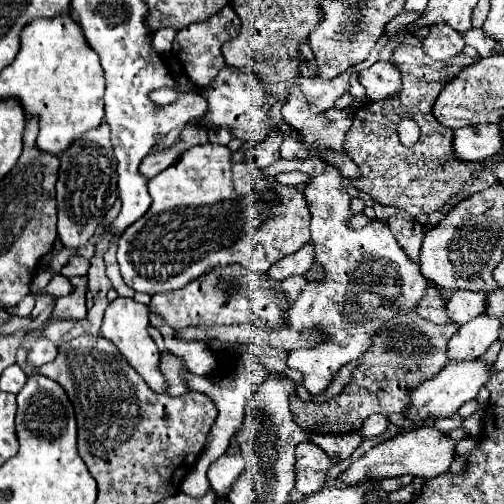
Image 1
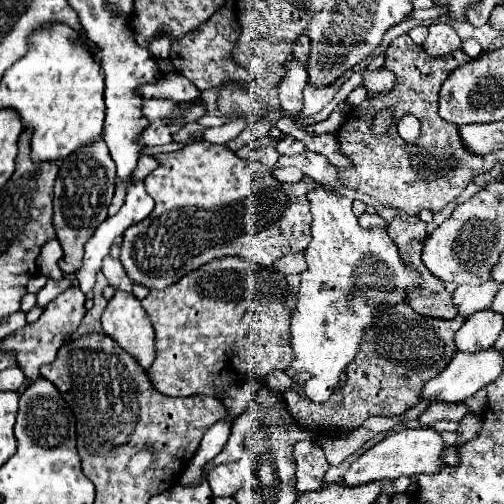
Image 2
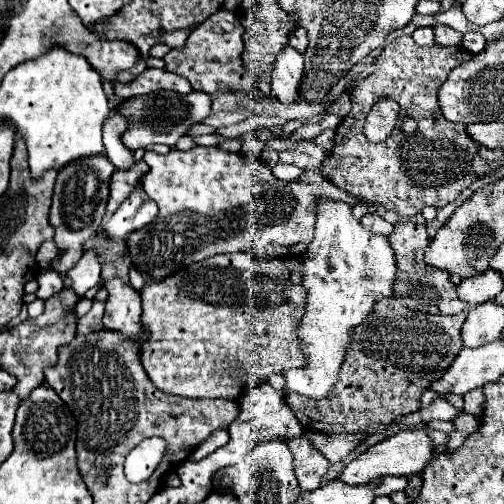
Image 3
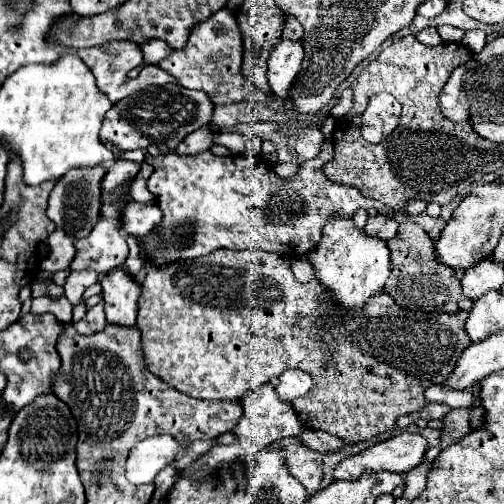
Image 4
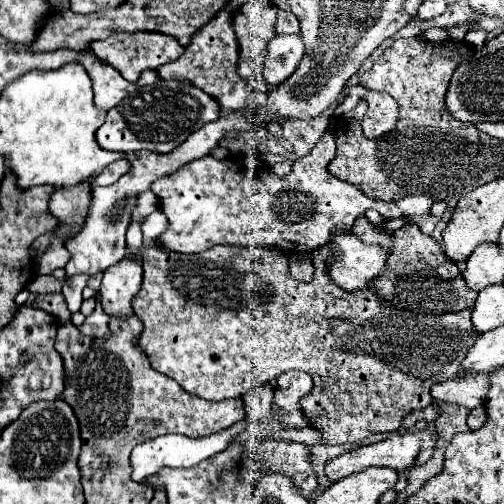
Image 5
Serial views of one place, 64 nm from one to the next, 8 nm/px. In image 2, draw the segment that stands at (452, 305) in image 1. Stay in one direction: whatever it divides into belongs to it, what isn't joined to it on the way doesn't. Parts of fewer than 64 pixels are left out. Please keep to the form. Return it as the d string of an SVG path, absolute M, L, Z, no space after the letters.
M494 280L484 282L480 286L458 286L454 290L454 294L452 294L452 300L454 300L452 304L458 310L458 316L468 318L474 312L490 308L490 304L492 304L494 294L498 292L498 288L500 288L500 284L494 282Z

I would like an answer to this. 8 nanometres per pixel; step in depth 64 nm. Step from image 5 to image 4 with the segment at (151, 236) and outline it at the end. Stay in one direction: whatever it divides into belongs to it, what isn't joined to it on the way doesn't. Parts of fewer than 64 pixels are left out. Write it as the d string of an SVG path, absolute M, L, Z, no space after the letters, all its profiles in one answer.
M128 200L124 204L120 218L124 222L124 232L132 236L146 236L162 222L162 212L156 204L142 204L136 200Z

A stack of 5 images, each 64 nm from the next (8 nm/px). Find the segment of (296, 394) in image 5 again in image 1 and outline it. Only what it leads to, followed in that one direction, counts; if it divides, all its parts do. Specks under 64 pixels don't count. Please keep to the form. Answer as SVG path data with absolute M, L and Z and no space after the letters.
M326 164L324 172L318 178L312 178L308 182L308 186L304 188L304 196L312 214L312 224L310 224L310 232L312 232L312 240L314 240L314 250L316 256L314 260L324 268L324 280L318 284L308 282L304 286L304 292L300 294L300 298L292 304L290 308L290 328L294 330L310 330L310 328L318 328L320 332L326 334L328 342L320 344L316 348L298 348L288 356L288 368L298 370L302 374L302 386L312 394L322 394L332 376L350 360L360 358L364 352L368 352L368 346L372 346L372 336L382 328L382 324L386 324L388 320L392 320L398 312L408 312L408 310L416 310L420 298L424 296L428 282L424 280L424 276L418 270L418 264L412 262L408 258L408 254L398 246L398 242L394 240L390 228L386 222L368 222L366 228L362 230L352 230L348 228L348 218L352 216L350 210L350 194L344 188L344 180L342 174L336 166Z

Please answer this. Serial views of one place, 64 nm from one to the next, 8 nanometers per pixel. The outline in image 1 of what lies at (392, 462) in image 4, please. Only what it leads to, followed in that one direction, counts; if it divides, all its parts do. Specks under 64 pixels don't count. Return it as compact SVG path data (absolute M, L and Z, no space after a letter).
M434 426L416 428L410 432L402 432L390 440L374 446L360 460L356 460L348 470L344 470L340 474L340 478L348 486L360 484L366 478L390 478L390 476L400 476L400 474L412 474L412 476L420 476L426 480L436 478L440 474L450 472L450 464L456 456L454 446L456 446L456 442L452 438L448 438L448 434L440 432Z

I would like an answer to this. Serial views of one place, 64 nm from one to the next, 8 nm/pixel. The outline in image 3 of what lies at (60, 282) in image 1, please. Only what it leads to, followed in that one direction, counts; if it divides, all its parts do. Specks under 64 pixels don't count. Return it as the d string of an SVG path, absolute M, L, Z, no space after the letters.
M46 240L40 250L38 250L38 256L36 256L36 262L42 270L52 270L52 260L58 256L58 248L56 248L56 242L54 240Z

